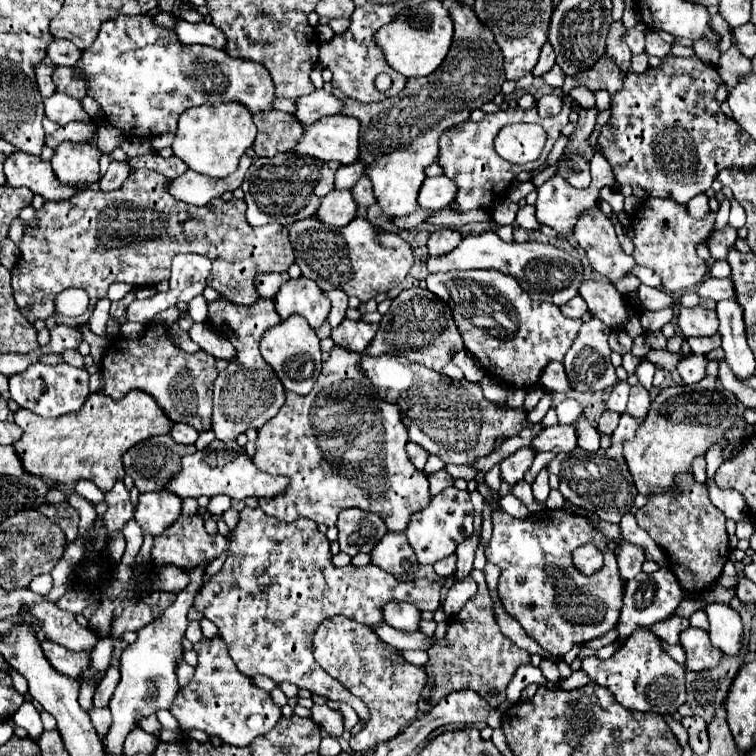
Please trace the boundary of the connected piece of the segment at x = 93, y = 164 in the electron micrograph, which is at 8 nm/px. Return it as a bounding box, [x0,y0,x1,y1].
[51,142,99,186]

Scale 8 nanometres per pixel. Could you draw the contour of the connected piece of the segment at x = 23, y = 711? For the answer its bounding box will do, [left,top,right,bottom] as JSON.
[13,702,43,742]

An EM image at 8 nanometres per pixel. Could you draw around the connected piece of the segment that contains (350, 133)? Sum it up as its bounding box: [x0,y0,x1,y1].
[293,114,359,164]

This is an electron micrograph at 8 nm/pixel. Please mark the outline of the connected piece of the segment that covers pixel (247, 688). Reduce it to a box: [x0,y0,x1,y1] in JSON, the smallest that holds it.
[169,638,281,746]

